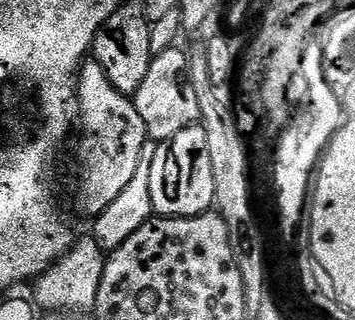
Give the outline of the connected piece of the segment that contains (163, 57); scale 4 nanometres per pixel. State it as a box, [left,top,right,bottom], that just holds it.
[134,46,200,142]

